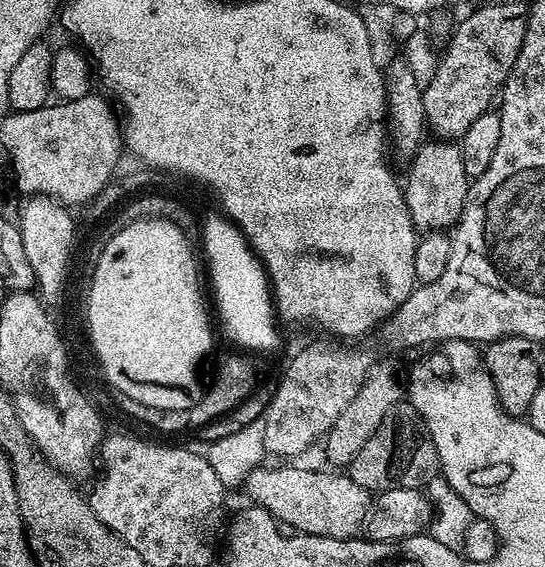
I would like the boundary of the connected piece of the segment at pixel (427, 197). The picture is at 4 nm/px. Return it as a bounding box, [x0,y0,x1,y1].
[404,139,472,235]

